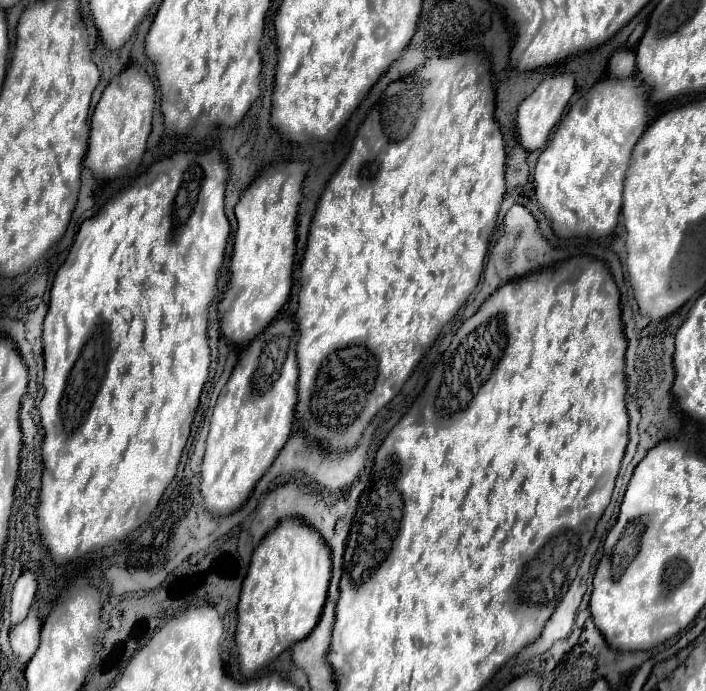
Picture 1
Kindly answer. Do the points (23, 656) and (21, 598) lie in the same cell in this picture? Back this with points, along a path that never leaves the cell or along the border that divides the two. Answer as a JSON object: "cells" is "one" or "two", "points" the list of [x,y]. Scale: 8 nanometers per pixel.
{"cells":"two","points":[[11,627],[16,626],[19,622],[22,622],[27,617],[28,611],[34,606]]}

